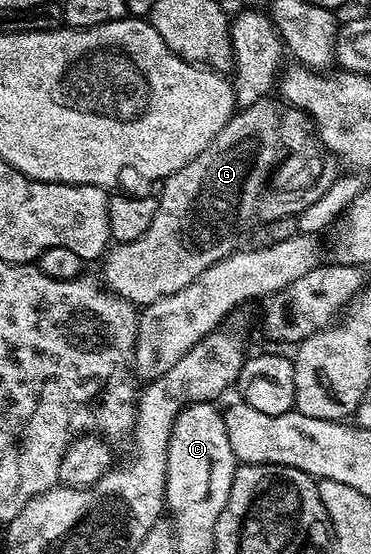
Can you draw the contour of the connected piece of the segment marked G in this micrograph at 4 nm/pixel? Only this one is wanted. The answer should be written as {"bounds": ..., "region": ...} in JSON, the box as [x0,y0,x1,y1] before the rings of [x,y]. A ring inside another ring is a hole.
{"bounds":[102,97,314,305],"region":[[[265,97],[257,101],[256,104],[250,105],[244,110],[237,110],[232,116],[232,120],[222,129],[222,133],[218,133],[218,137],[214,137],[214,141],[202,153],[198,153],[198,157],[194,157],[194,161],[190,161],[190,165],[182,165],[182,169],[178,169],[178,173],[174,173],[169,179],[163,180],[164,187],[158,194],[156,199],[156,212],[154,213],[154,221],[150,221],[150,229],[146,229],[146,233],[142,233],[142,237],[138,237],[138,241],[130,241],[129,243],[116,243],[103,256],[102,264],[104,263],[104,275],[102,274],[103,286],[109,291],[120,295],[123,299],[129,299],[131,303],[137,305],[147,305],[158,301],[162,297],[170,297],[174,293],[178,293],[178,289],[186,289],[186,285],[190,285],[190,281],[194,281],[206,269],[210,269],[210,265],[214,265],[220,259],[231,255],[233,251],[241,246],[240,238],[248,231],[248,226],[251,225],[252,219],[257,218],[260,200],[266,194],[266,188],[269,185],[269,180],[272,178],[273,172],[277,168],[277,164],[283,162],[292,152],[299,152],[304,146],[303,143],[308,139],[308,131],[313,130],[314,124],[308,117],[308,112],[291,107],[289,103],[284,102],[279,97]]]}

